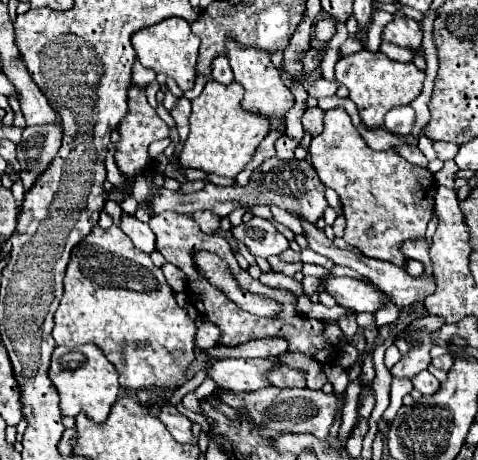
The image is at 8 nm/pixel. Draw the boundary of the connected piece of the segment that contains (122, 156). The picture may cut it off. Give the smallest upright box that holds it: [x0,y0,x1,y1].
[115,86,169,178]

